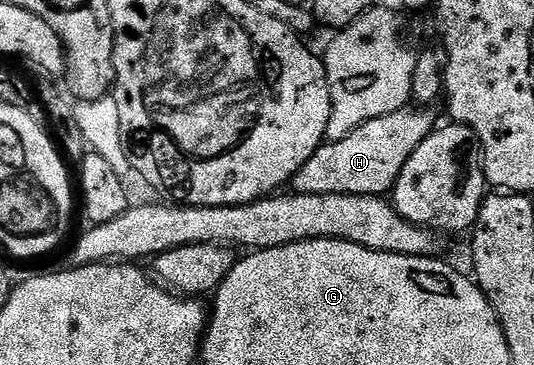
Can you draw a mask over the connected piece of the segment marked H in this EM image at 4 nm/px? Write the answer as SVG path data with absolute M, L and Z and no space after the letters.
M404 108L397 112L389 112L385 116L377 116L377 120L369 120L361 124L349 136L345 136L336 142L327 140L322 146L301 164L301 168L291 179L289 186L296 194L308 194L309 196L333 196L334 194L352 194L353 196L387 196L392 193L401 176L401 168L405 168L405 160L413 156L417 144L425 140L437 128L434 109L431 108Z

